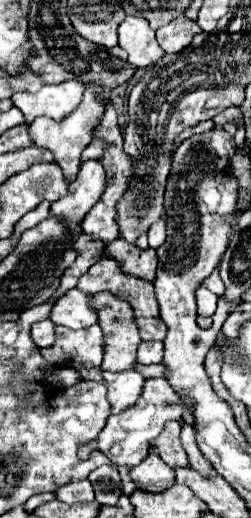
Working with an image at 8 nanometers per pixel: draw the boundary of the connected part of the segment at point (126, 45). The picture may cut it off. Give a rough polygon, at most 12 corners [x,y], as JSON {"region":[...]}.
{"region":[[126,16],[118,28],[128,62],[148,68],[164,56],[148,20]]}

